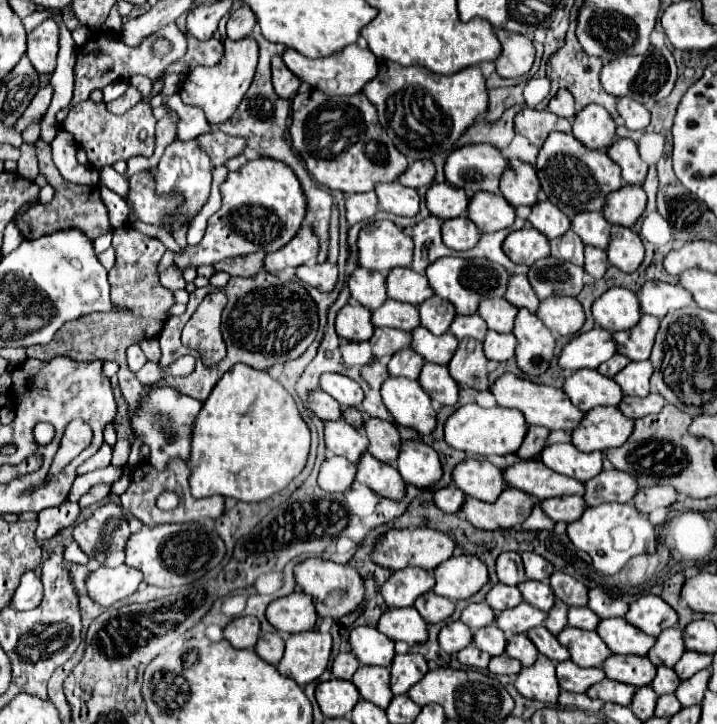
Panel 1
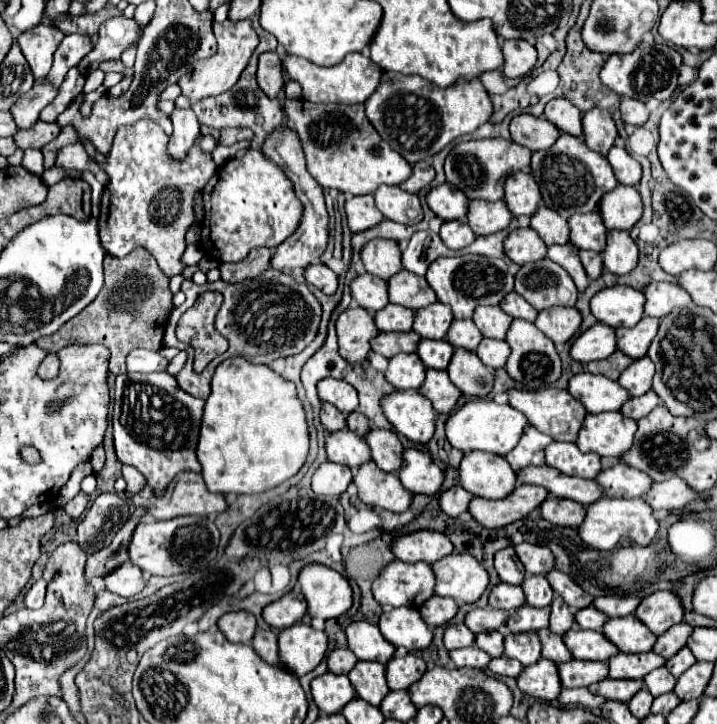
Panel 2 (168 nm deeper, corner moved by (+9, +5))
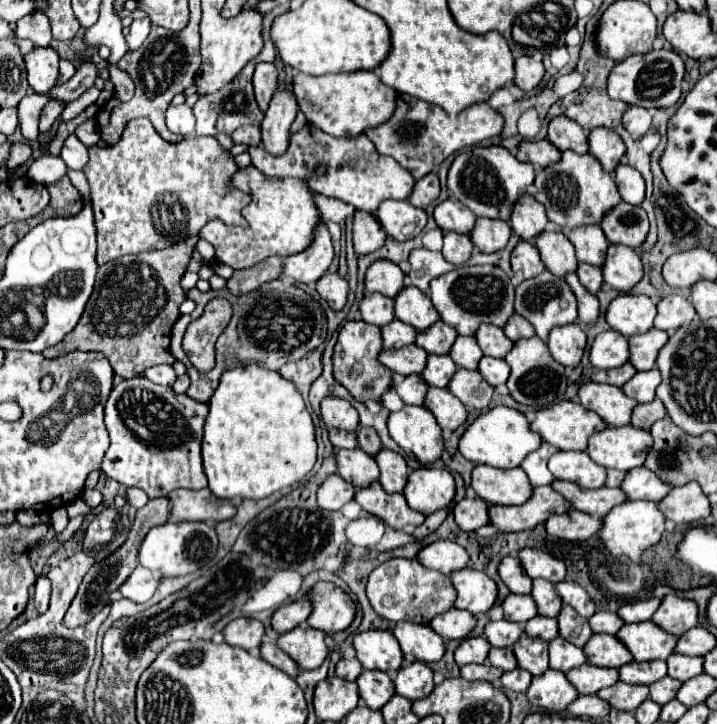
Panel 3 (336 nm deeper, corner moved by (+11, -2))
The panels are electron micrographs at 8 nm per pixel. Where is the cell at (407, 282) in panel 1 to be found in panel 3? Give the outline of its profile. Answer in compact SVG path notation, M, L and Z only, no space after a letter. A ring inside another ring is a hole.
M404 286L402 292L396 294L394 312L398 320L414 326L416 330L424 330L436 320L440 320L430 298L416 286Z

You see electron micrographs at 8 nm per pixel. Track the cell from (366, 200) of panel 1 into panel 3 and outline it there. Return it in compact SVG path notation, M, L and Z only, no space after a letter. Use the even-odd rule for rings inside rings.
M356 210L356 214L354 214L352 236L354 236L356 254L374 252L386 240L386 232L380 228L380 222L374 218L374 214L360 212L360 210Z

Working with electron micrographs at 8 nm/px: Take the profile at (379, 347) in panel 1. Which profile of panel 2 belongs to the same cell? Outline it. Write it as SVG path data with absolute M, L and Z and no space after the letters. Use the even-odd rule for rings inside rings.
M410 331L410 333L380 333L378 337L374 337L374 341L370 341L370 345L372 345L372 351L390 359L398 353L414 353L420 339L422 337L418 337L418 333L414 333L414 331Z

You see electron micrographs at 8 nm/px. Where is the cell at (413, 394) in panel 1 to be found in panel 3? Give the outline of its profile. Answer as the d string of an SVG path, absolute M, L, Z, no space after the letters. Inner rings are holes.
M404 406L400 412L394 412L388 416L388 430L390 436L398 442L398 446L404 450L408 458L418 460L420 464L432 464L442 454L442 430L436 424L434 416L424 406Z

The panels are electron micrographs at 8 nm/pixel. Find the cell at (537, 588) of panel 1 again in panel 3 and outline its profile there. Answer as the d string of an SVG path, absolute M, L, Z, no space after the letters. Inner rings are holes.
M534 580L530 594L538 606L540 616L558 616L562 608L562 600L556 594L554 584L550 584L548 580Z

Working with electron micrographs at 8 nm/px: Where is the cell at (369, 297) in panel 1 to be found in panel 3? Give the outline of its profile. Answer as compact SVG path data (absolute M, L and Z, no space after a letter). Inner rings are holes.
M378 292L366 294L358 308L360 308L362 320L368 324L384 326L394 320L394 300L388 300L388 296L380 296Z

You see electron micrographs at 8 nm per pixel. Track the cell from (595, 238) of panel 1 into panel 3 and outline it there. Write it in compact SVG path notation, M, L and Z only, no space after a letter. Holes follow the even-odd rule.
M598 224L584 226L584 228L574 228L568 234L568 240L576 248L578 262L586 262L586 264L592 264L592 266L602 266L604 264L606 248L608 248L610 242L606 240L606 236L604 236L604 232Z

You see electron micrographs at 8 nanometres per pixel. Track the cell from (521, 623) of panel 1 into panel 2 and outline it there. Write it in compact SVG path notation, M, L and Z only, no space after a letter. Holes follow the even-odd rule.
M522 605L520 609L516 609L510 615L510 621L506 623L506 627L514 633L518 631L538 631L548 627L550 623L550 607L544 609L534 609L530 605Z

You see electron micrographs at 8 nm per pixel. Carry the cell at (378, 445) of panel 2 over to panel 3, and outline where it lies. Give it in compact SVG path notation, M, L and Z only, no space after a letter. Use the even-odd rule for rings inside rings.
M380 448L380 452L374 456L380 466L380 484L386 492L402 492L408 478L408 466L406 460L388 448Z

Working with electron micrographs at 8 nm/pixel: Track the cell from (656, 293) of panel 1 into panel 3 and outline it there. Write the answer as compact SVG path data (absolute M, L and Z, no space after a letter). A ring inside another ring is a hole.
M678 294L664 296L656 304L656 308L658 308L658 314L656 314L654 326L658 330L666 330L666 332L674 332L682 324L692 322L692 318L696 316L696 310L690 304L690 300L684 296L678 296Z

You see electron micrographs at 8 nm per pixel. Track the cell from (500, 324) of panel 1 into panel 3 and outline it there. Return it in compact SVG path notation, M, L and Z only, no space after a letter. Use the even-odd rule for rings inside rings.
M480 324L478 332L476 332L476 340L478 340L478 346L482 348L482 352L486 356L494 356L494 358L504 358L506 352L512 348L512 340L508 340L508 336L504 336L502 328L496 328L494 324Z

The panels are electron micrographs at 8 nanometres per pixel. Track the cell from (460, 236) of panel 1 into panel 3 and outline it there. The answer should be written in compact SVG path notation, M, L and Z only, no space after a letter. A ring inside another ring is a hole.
M446 232L444 234L444 248L442 256L452 262L452 264L464 264L470 254L472 254L472 242L468 234L456 234L456 232Z

